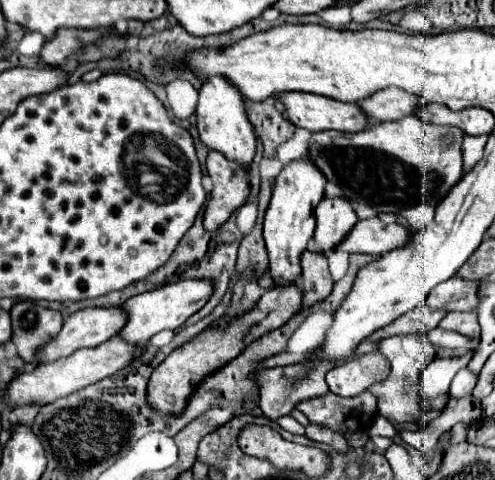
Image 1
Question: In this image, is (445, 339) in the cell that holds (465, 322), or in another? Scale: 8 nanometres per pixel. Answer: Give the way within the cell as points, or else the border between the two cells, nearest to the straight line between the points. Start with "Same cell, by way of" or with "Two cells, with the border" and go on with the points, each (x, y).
Two cells, with the border (439, 328), (445, 329), (446, 331), (455, 331), (456, 333), (459, 333), (461, 336), (469, 337), (470, 339), (479, 338)

